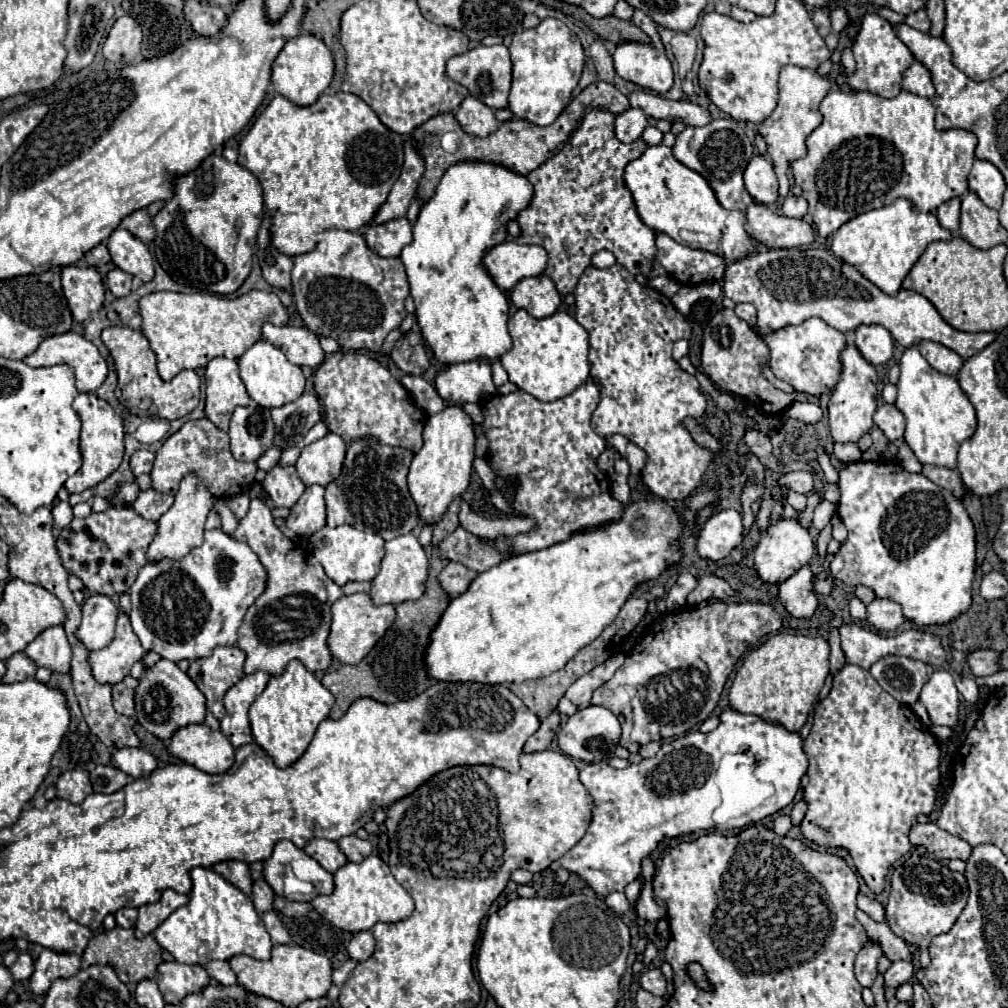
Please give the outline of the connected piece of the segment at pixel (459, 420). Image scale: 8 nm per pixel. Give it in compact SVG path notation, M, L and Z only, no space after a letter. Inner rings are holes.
M447 404L441 414L427 418L423 430L423 448L413 456L407 476L407 488L419 508L421 524L437 524L447 512L449 504L461 496L471 478L475 458L475 432L473 422L461 404Z

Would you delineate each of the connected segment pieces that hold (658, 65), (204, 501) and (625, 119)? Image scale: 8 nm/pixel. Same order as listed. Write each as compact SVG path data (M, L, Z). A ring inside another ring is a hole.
M635 10L631 22L635 26L639 26L649 36L649 42L647 44L643 44L643 42L623 42L623 44L617 44L615 54L613 54L615 72L623 80L629 80L629 82L633 82L637 86L643 86L647 90L653 90L653 92L659 92L659 94L669 92L671 86L673 86L673 68L671 68L669 58L665 58L665 48L661 44L659 34L657 34L657 24L647 14L643 14L641 10Z
M189 474L181 480L179 490L175 494L175 500L171 508L157 520L157 532L153 542L147 548L147 562L155 560L181 560L191 552L191 548L199 546L203 542L203 526L207 520L207 514L211 512L211 506L215 502L215 496L199 482L195 474Z
M629 108L627 112L615 118L615 136L625 144L635 142L645 128L647 128L647 116L641 108Z

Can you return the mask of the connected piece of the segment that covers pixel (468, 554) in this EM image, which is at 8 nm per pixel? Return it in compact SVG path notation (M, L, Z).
M457 528L455 532L451 532L441 542L439 548L441 548L439 556L443 556L443 560L461 562L463 566L475 572L485 572L491 566L497 566L503 558L511 556L511 554L501 554L491 544L483 544L477 536L473 536L463 528Z

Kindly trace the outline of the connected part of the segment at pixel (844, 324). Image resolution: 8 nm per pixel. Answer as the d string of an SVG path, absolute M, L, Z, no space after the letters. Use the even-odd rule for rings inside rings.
M763 248L757 254L753 252L727 266L723 294L733 302L751 302L757 308L757 326L761 334L771 334L785 326L801 324L811 316L819 316L841 332L855 330L861 324L881 324L907 348L917 346L921 340L933 340L955 350L963 360L981 352L997 336L995 332L971 334L953 328L925 296L913 290L899 290L897 296L887 296L863 278L857 268L817 248Z

